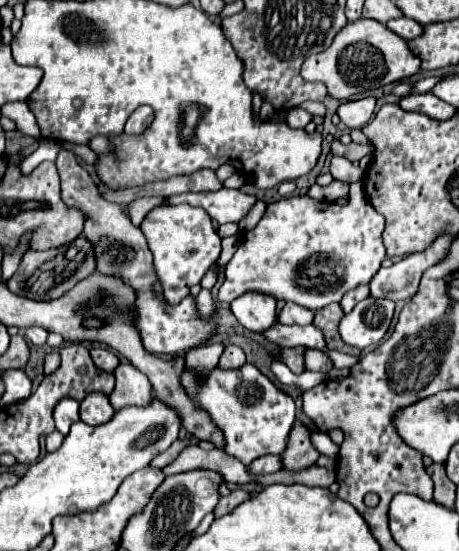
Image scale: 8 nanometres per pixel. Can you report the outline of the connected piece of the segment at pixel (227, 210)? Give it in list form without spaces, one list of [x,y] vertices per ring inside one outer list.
[[[220,189],[214,193],[180,193],[166,197],[166,205],[192,205],[204,209],[216,223],[238,223],[250,207],[256,203],[256,197],[242,193],[240,189]]]

